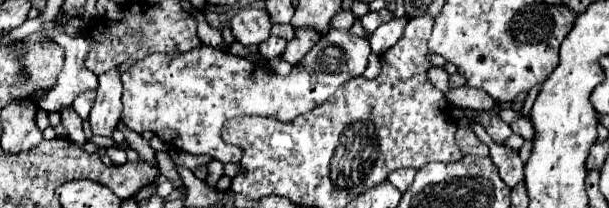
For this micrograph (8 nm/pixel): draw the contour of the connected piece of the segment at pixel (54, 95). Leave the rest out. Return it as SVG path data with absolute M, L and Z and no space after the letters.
M67 33L55 35L55 41L65 47L65 65L59 73L57 87L53 87L47 97L43 97L37 107L45 111L59 111L71 107L77 95L83 91L97 89L97 75L85 67L85 59L91 51L91 37L71 37Z

